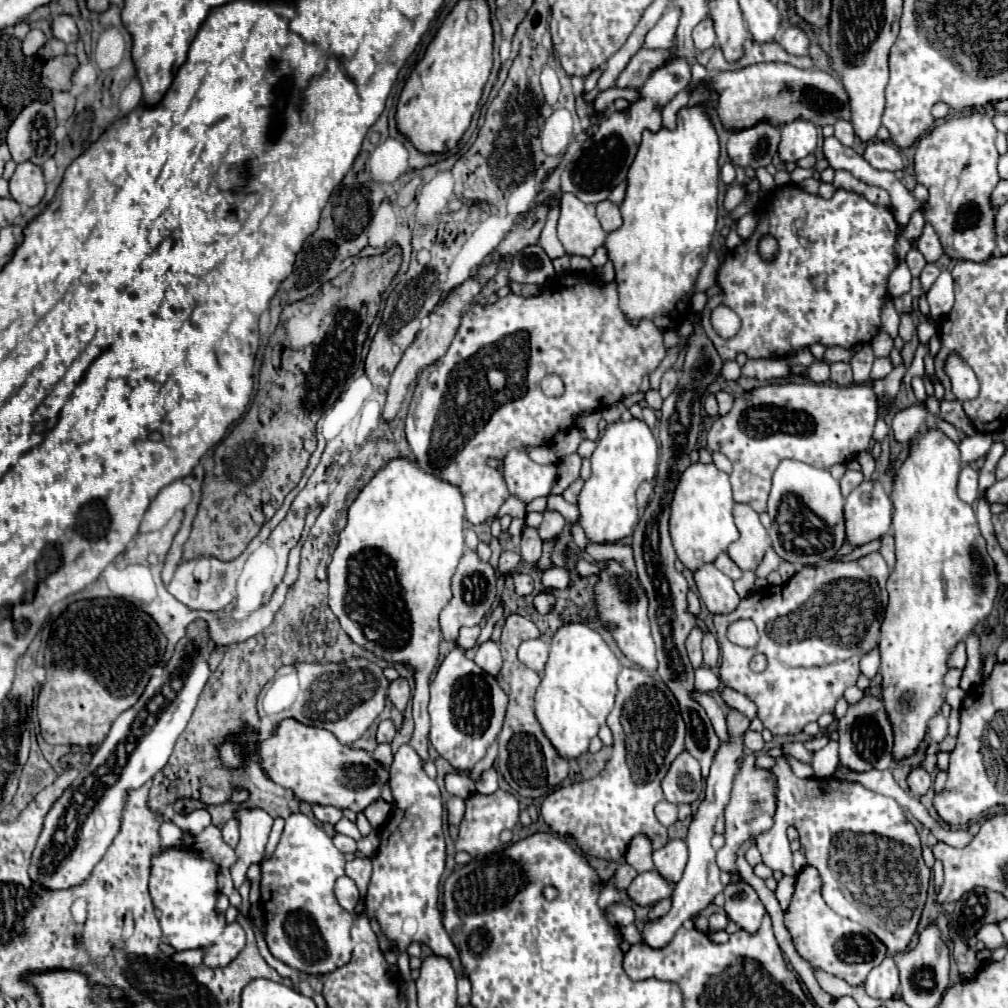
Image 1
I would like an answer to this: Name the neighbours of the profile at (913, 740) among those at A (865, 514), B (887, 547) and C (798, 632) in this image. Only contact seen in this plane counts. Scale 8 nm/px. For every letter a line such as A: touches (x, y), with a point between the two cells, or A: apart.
A: touches (892, 511)
B: touches (894, 549)
C: touches (881, 623)

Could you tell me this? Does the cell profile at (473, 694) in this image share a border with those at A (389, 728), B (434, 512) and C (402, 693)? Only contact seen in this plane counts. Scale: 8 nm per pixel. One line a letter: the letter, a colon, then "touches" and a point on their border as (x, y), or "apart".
A: apart
B: touches (428, 701)
C: apart

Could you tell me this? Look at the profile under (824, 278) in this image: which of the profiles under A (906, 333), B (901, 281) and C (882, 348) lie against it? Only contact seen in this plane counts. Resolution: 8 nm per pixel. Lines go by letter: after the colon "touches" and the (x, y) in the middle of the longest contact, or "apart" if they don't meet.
A: apart
B: touches (888, 280)
C: touches (874, 336)

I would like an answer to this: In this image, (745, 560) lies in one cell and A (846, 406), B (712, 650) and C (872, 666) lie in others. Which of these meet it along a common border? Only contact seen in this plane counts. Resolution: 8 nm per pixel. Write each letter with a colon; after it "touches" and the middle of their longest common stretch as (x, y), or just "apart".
A: touches (749, 506)
B: apart
C: apart

